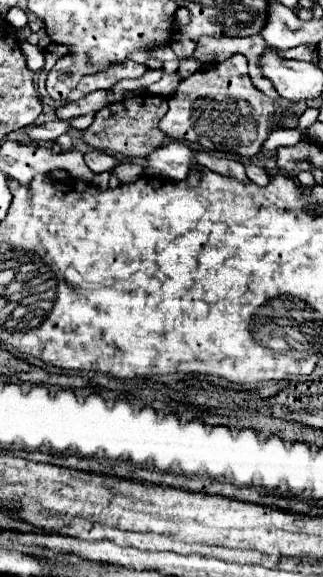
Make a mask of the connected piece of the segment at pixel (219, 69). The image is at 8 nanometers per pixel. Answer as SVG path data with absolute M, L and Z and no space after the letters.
M232 55L230 59L216 63L214 67L204 67L190 75L188 79L180 81L176 93L170 97L170 109L160 121L160 129L176 139L182 141L198 151L214 151L220 157L226 159L250 159L254 157L264 139L268 137L268 117L272 111L292 109L292 121L286 125L296 127L298 119L306 105L294 103L294 105L278 105L272 97L262 93L258 87L254 87L250 75L248 75L248 63L244 55Z

